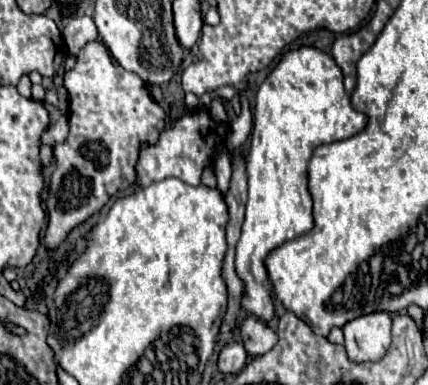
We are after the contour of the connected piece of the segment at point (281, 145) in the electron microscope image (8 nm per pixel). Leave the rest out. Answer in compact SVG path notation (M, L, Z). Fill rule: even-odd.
M300 47L282 57L282 61L274 67L268 79L262 83L256 95L256 111L254 111L254 129L248 151L248 203L246 203L246 219L242 225L242 237L236 247L236 275L244 283L242 293L242 309L252 313L256 319L268 323L274 317L274 299L272 299L272 283L268 279L268 271L264 259L268 253L282 243L296 239L308 233L314 227L312 217L312 197L308 191L308 163L312 151L324 143L348 139L360 133L366 127L368 117L364 113L352 109L350 97L344 91L344 75L332 57L314 47Z

